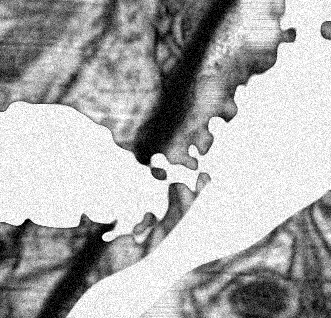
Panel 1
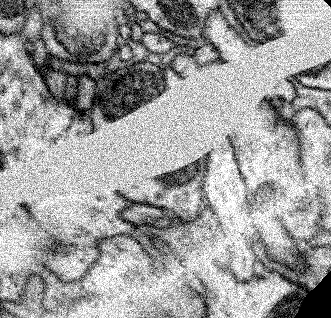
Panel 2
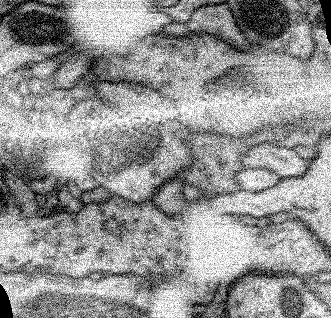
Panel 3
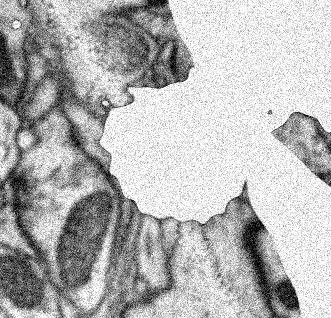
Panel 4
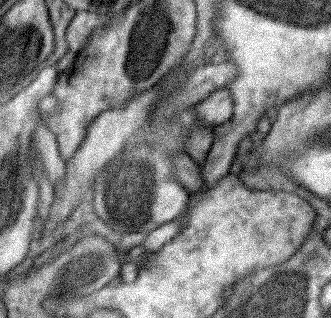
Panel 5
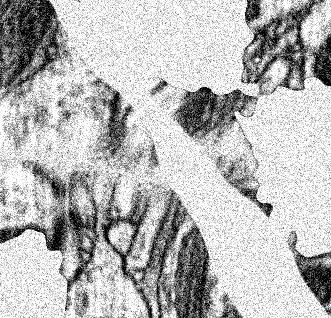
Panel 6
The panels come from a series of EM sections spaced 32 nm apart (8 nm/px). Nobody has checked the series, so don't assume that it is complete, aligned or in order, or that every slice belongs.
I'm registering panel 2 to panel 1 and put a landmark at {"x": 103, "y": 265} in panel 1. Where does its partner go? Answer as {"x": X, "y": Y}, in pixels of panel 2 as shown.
{"x": 283, "y": 274}

